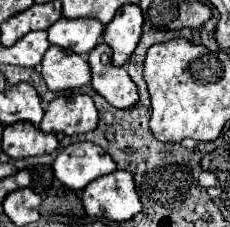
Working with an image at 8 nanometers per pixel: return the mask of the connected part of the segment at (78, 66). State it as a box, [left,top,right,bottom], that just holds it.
[42,46,90,92]

